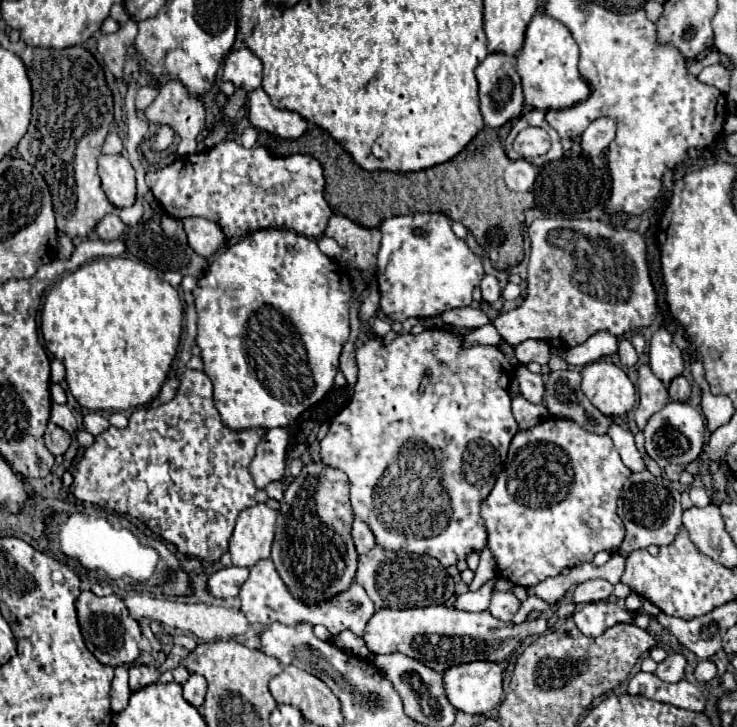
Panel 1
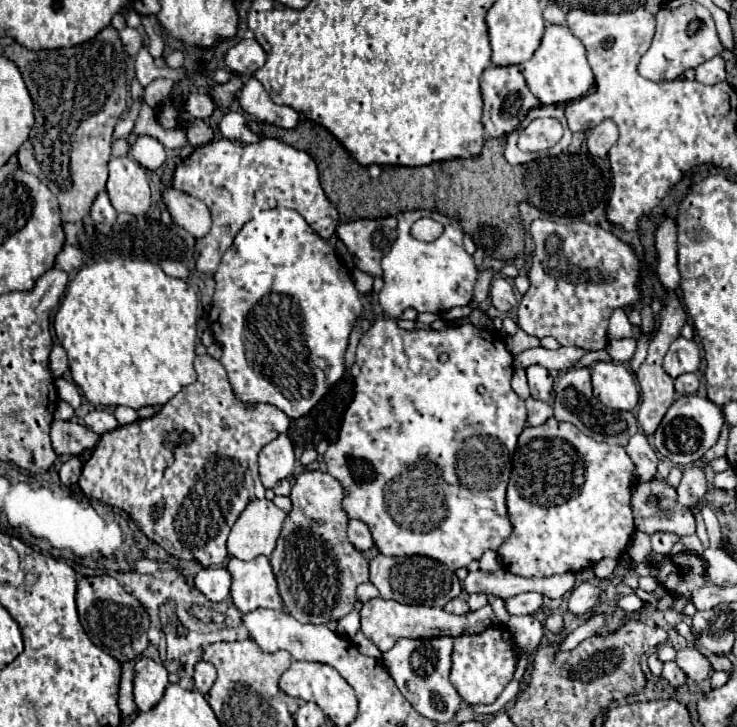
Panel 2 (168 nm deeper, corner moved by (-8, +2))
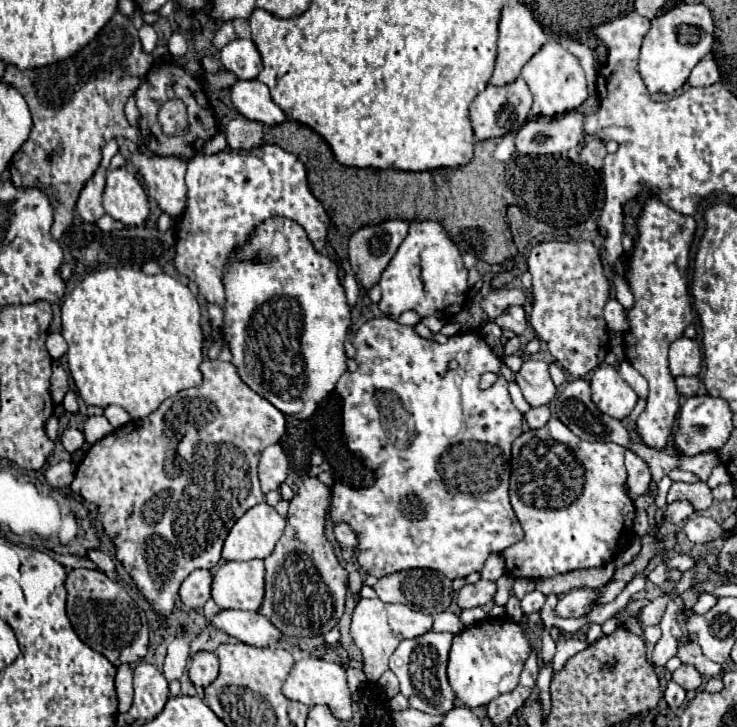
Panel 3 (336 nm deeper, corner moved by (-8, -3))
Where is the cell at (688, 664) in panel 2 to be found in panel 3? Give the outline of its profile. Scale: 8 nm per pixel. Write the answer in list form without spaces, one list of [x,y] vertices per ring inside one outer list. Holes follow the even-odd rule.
[[[682,664],[678,670],[672,672],[672,680],[682,686],[684,690],[696,690],[702,684],[702,676],[698,674],[698,670],[694,666],[686,666]]]

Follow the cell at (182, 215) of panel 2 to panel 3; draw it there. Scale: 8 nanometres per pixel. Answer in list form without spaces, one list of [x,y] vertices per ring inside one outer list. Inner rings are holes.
[[[134,150],[130,160],[144,178],[148,194],[156,198],[160,210],[172,218],[180,216],[186,206],[186,160],[144,154],[140,150]]]

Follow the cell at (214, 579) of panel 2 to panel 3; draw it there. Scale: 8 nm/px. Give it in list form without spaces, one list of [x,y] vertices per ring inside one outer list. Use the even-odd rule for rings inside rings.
[[[194,570],[180,586],[182,604],[188,608],[202,608],[210,600],[212,574],[208,570]]]

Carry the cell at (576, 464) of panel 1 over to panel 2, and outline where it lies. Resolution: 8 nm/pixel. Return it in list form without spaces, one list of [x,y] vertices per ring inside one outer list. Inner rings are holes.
[[[550,417],[540,427],[526,427],[518,439],[508,483],[508,517],[512,535],[500,545],[502,565],[520,577],[550,577],[552,573],[582,571],[604,557],[618,559],[634,533],[630,495],[636,483],[634,463],[620,445],[598,443],[580,433],[572,423],[560,423]]]

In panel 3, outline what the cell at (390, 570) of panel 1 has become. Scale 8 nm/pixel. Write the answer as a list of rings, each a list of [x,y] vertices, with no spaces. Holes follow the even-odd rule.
[[[406,570],[384,576],[374,586],[382,602],[396,602],[412,606],[412,610],[426,610],[428,616],[444,612],[454,596],[452,580],[434,570]]]

